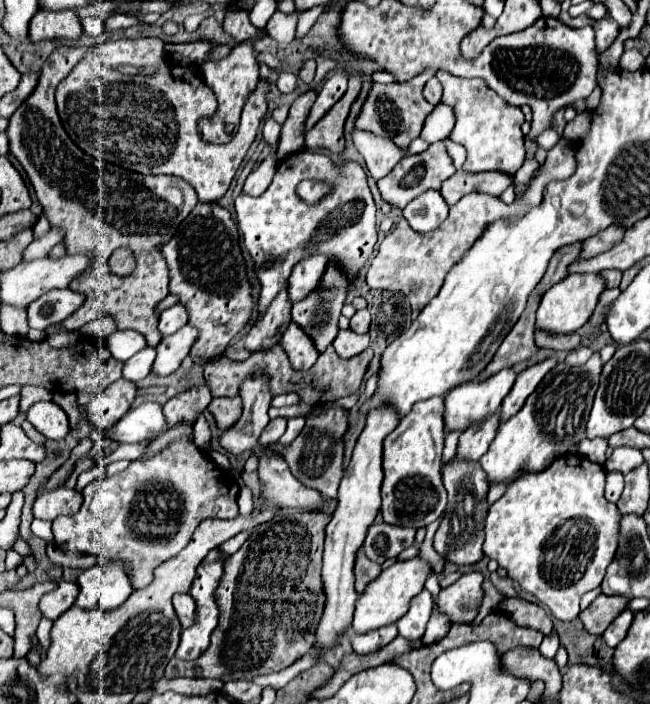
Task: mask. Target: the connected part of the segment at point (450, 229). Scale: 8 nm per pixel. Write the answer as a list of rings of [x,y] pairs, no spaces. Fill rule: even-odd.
[[[560,138],[560,142],[548,152],[544,170],[534,178],[528,192],[520,200],[514,200],[512,204],[504,204],[504,202],[500,202],[500,198],[494,198],[490,194],[468,194],[466,198],[460,198],[458,204],[454,204],[450,208],[446,222],[442,222],[430,234],[418,234],[418,232],[410,230],[406,218],[400,218],[400,222],[388,232],[388,236],[380,244],[376,256],[372,258],[372,264],[366,272],[368,286],[372,290],[404,292],[406,298],[410,300],[412,310],[422,310],[438,294],[450,268],[462,258],[462,254],[466,254],[466,250],[470,250],[472,242],[476,242],[476,238],[482,234],[482,230],[490,222],[494,222],[498,218],[508,218],[508,220],[520,218],[526,208],[540,204],[544,184],[548,184],[550,180],[564,180],[574,170],[576,170],[574,144],[566,138]]]

